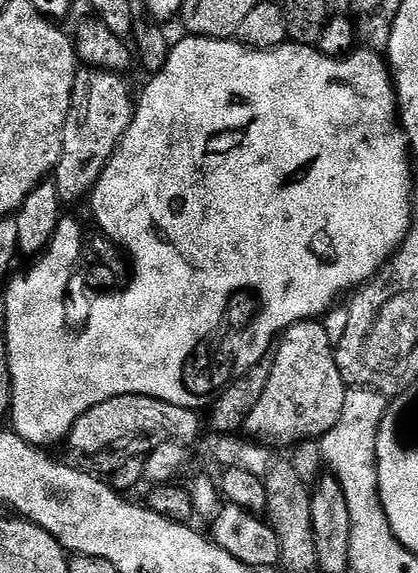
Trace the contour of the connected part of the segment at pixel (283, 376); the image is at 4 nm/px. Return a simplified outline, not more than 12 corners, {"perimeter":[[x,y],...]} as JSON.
{"perimeter":[[322,321],[282,332],[245,434],[321,440],[348,390]]}

